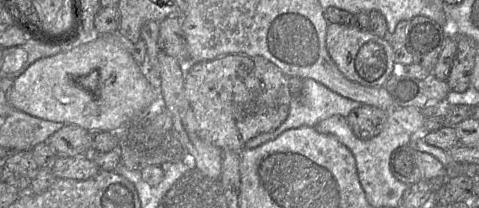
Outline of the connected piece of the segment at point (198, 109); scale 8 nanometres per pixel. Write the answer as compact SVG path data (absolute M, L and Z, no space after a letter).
M237 54L185 65L184 93L194 113L199 136L222 151L241 152L251 138L274 131L287 118L291 102L288 77L276 65L262 57Z

